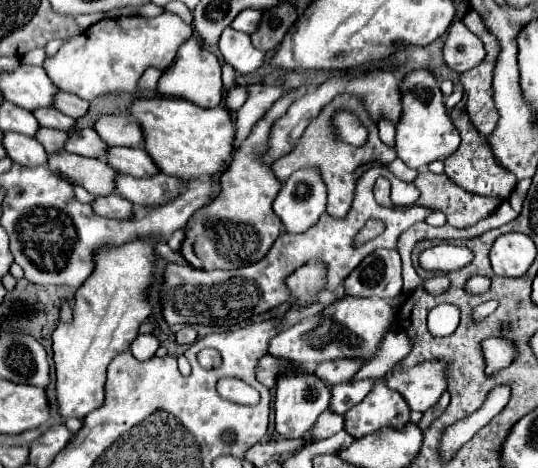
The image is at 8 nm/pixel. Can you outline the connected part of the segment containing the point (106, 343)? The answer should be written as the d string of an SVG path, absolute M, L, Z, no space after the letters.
M134 239L122 247L104 247L104 251L98 251L94 259L94 273L76 291L72 323L58 323L52 339L56 363L56 393L60 415L64 419L84 419L90 411L102 405L108 363L116 355L128 351L130 343L138 337L140 325L150 315L146 289L154 281L152 245L154 241L150 239Z

